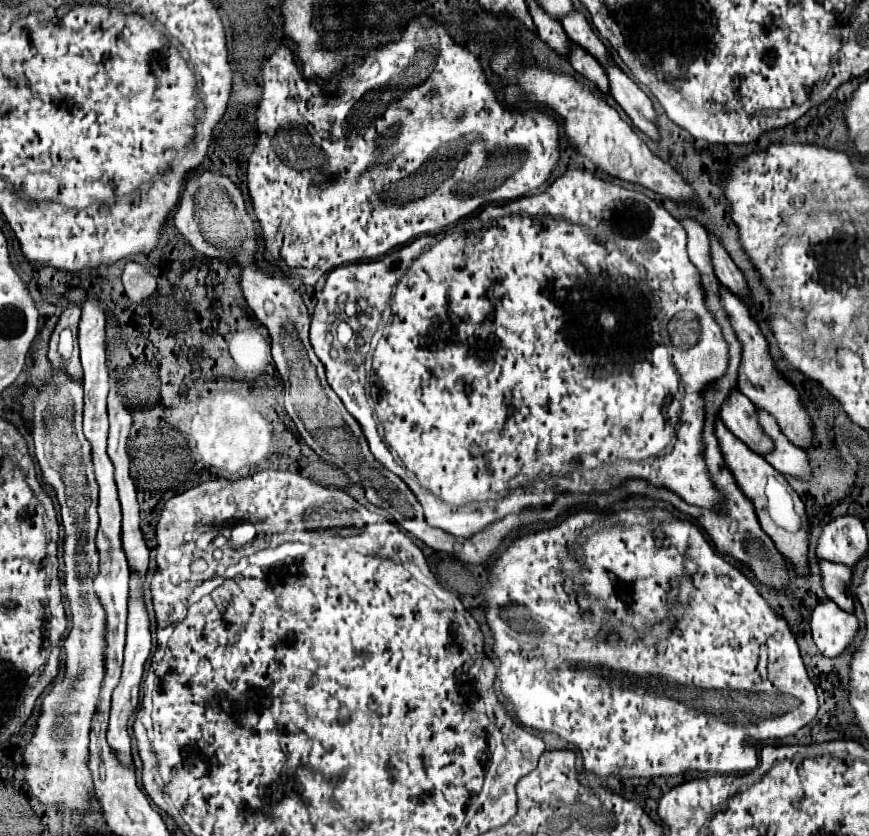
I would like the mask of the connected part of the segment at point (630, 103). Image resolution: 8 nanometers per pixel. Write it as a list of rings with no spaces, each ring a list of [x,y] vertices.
[[[607,59],[603,65],[605,75],[609,79],[609,93],[611,97],[623,107],[623,111],[631,117],[633,125],[647,133],[651,139],[659,139],[657,127],[655,127],[655,111],[651,105],[651,99],[637,87],[635,81],[631,81],[621,67],[613,61]]]

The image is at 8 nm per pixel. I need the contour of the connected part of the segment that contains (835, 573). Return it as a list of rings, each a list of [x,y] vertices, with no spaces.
[[[819,559],[819,571],[821,571],[821,583],[825,595],[835,601],[841,609],[853,611],[853,599],[847,591],[851,583],[851,569],[847,565],[839,565],[827,559]]]

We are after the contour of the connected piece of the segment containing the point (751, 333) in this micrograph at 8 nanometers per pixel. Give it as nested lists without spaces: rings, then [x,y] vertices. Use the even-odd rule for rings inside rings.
[[[719,285],[719,301],[729,317],[729,323],[737,335],[737,341],[741,343],[741,365],[739,365],[739,377],[737,377],[739,391],[743,395],[747,395],[755,407],[769,409],[769,413],[773,413],[777,417],[777,423],[781,425],[781,431],[789,437],[789,441],[793,441],[801,449],[807,449],[811,445],[811,437],[813,437],[811,419],[809,419],[807,411],[803,411],[797,389],[793,389],[791,383],[777,371],[775,361],[769,355],[767,341],[765,341],[763,333],[759,331],[757,323],[753,321],[745,303],[733,291],[729,291],[725,285]]]

